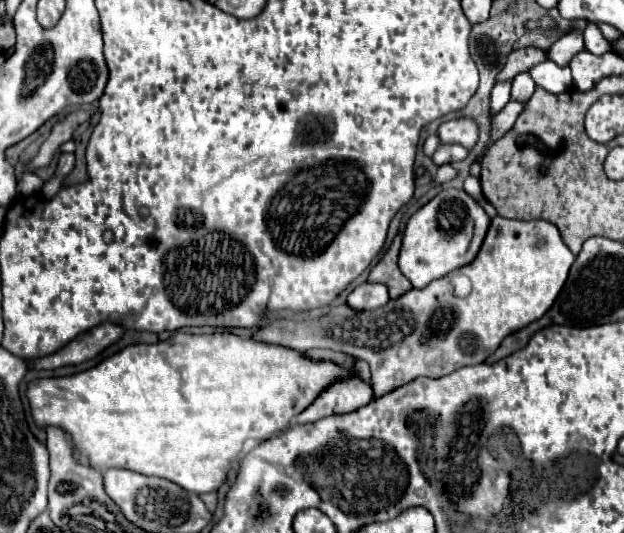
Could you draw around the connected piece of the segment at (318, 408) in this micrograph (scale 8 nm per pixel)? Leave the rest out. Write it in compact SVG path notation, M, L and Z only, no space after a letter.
M358 376L340 378L322 390L318 398L298 414L296 422L316 422L316 418L324 418L326 414L344 414L356 410L358 406L364 406L364 402L370 402L372 398L374 390L368 382L360 380Z

